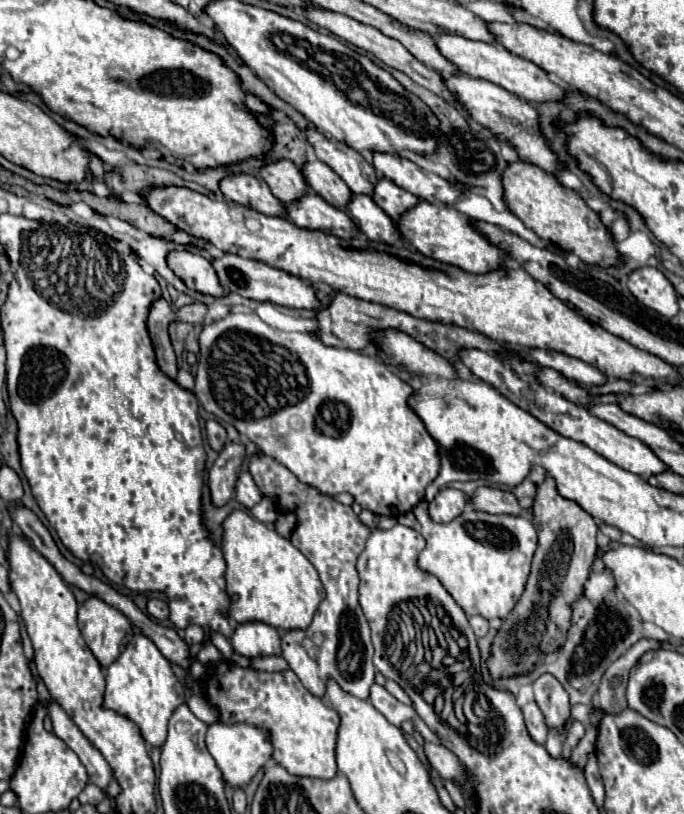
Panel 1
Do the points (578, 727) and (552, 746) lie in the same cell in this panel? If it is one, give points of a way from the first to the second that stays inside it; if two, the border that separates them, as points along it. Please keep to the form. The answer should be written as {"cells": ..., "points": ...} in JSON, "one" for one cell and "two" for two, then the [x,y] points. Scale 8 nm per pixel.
{"cells":"two","points":[[561,757],[565,737],[567,736],[568,727]]}

